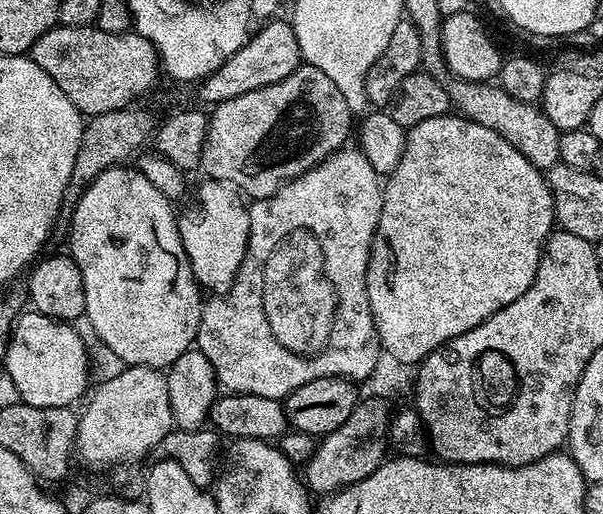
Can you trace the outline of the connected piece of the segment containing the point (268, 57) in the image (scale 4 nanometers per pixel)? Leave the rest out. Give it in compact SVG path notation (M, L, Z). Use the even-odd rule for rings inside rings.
M271 19L260 24L263 26L259 30L256 28L248 36L246 43L233 55L229 55L229 59L225 59L225 63L221 63L221 67L217 67L217 71L213 71L198 82L196 89L199 90L196 91L195 97L199 101L204 101L204 103L199 103L207 107L214 107L229 99L237 99L237 95L245 95L245 91L257 91L257 87L269 87L273 83L281 83L281 79L285 79L289 75L293 75L293 71L301 64L297 35L293 35L290 20L279 20Z

